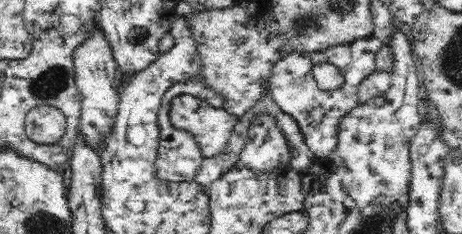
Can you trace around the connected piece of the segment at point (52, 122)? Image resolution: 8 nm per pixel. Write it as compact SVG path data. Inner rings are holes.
M33 107L25 117L26 135L39 144L52 145L59 142L67 128L66 116L55 107Z

